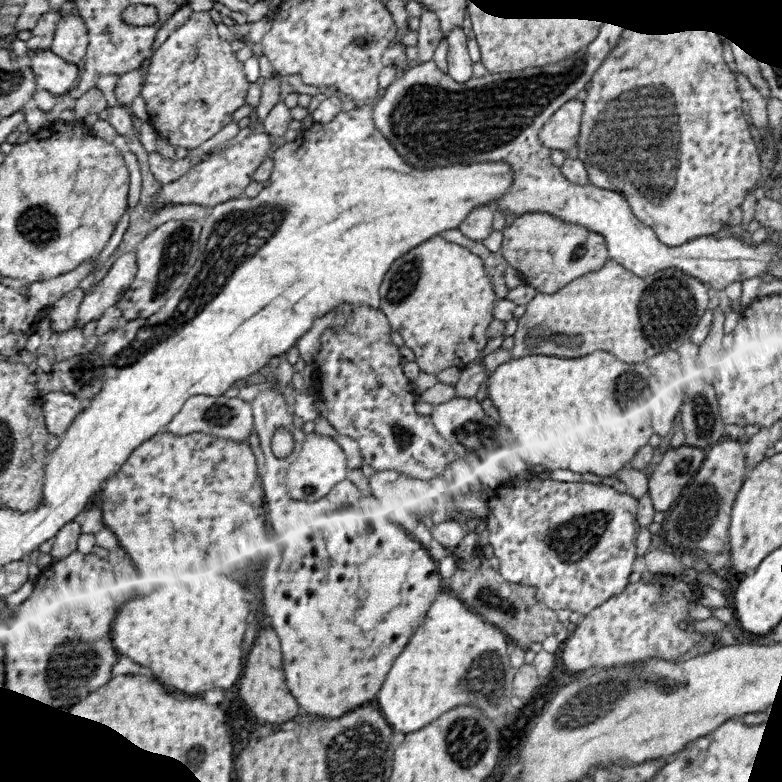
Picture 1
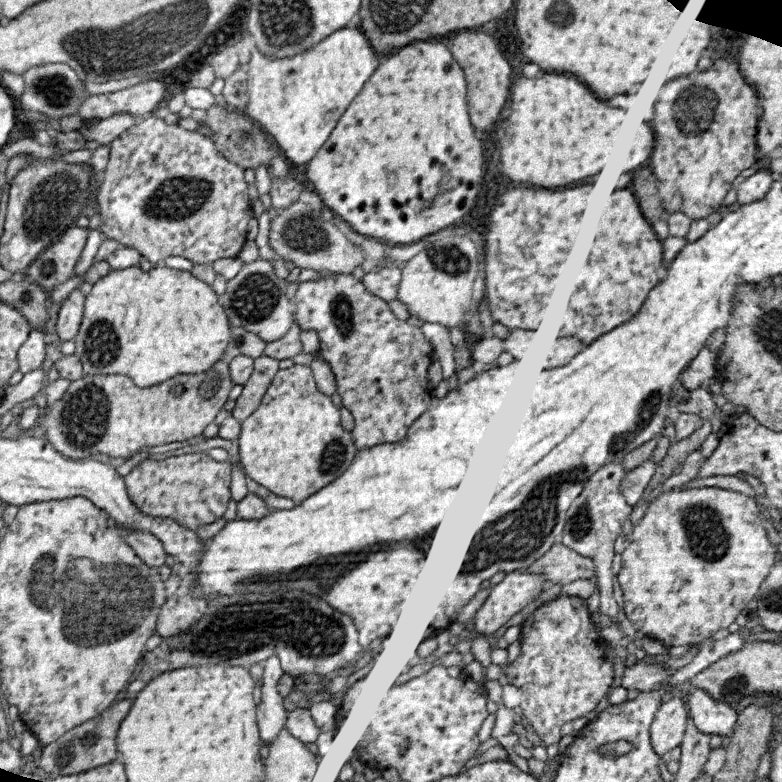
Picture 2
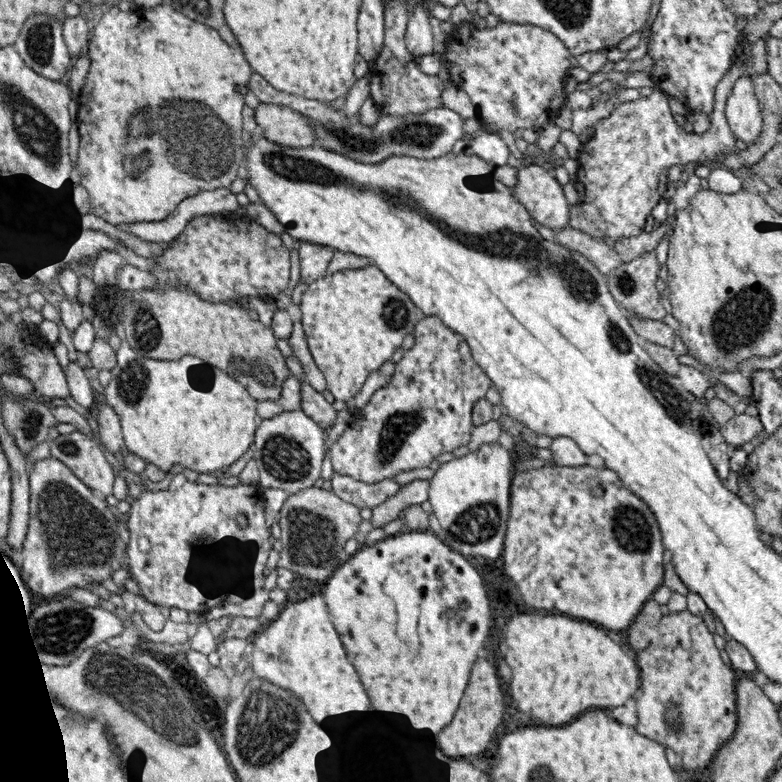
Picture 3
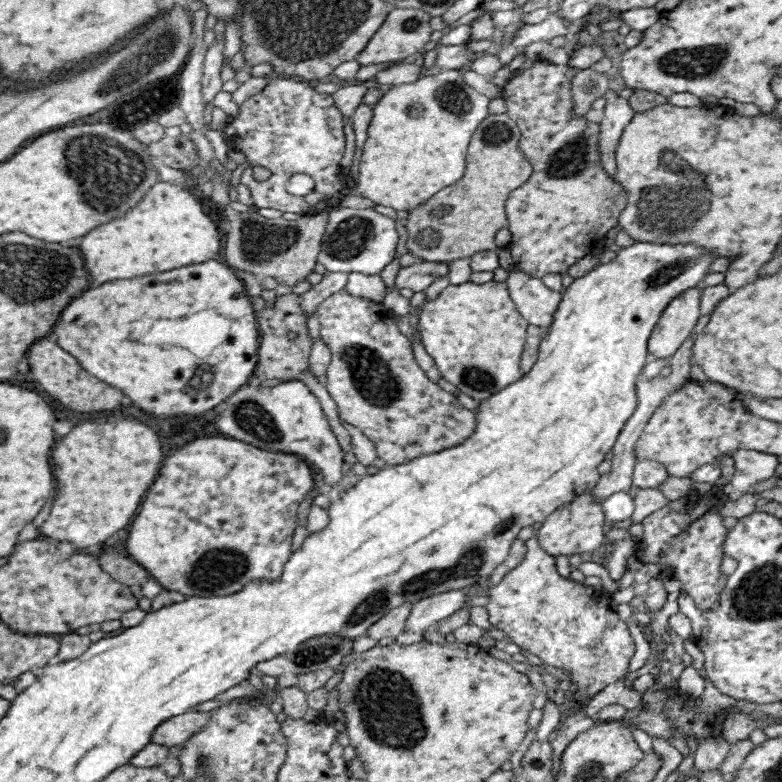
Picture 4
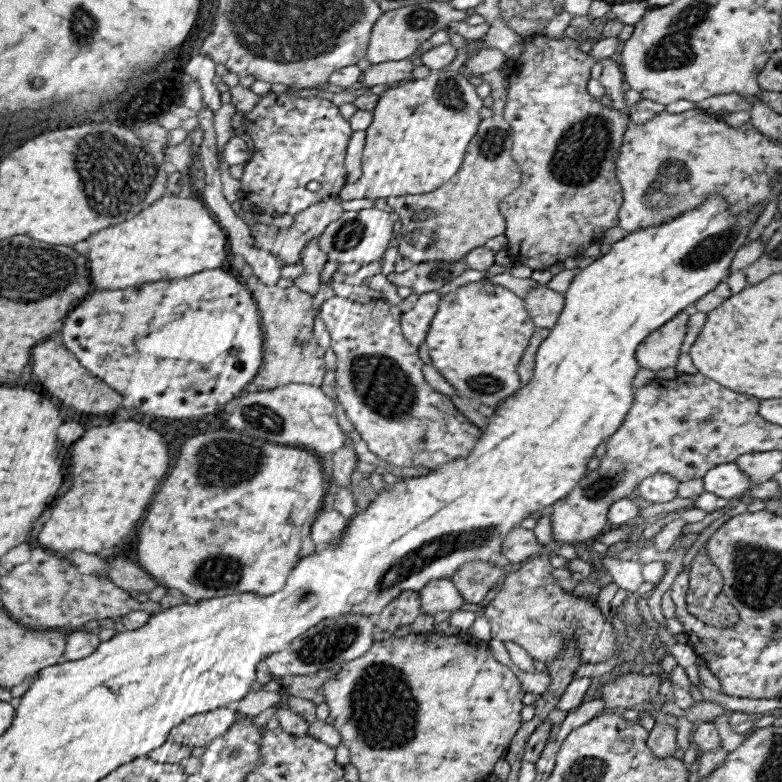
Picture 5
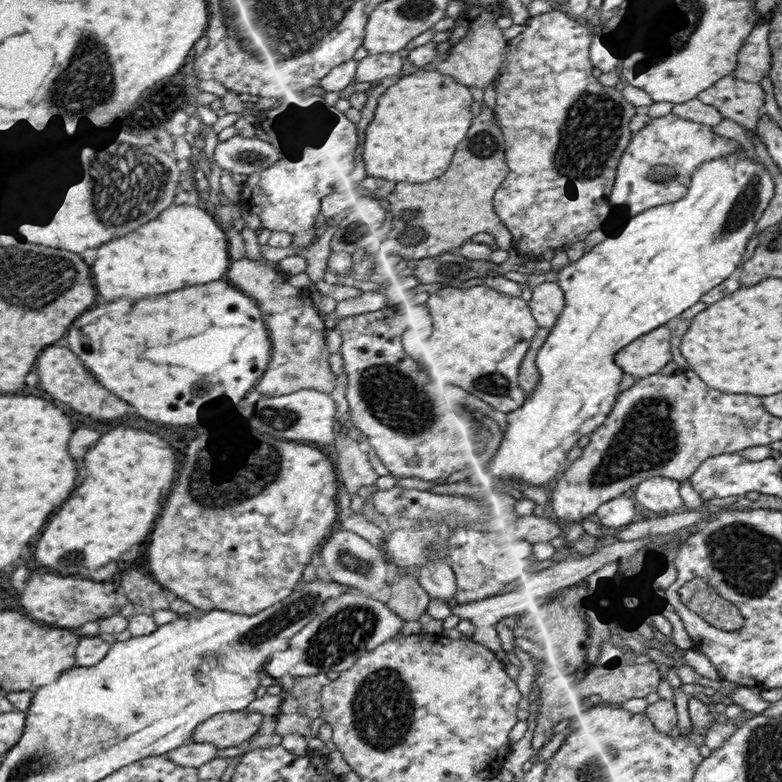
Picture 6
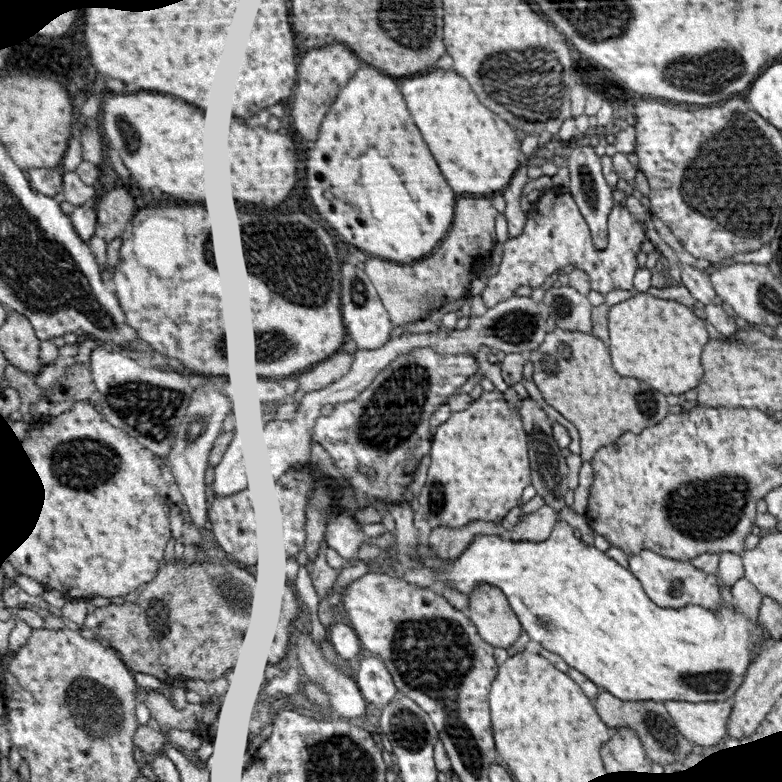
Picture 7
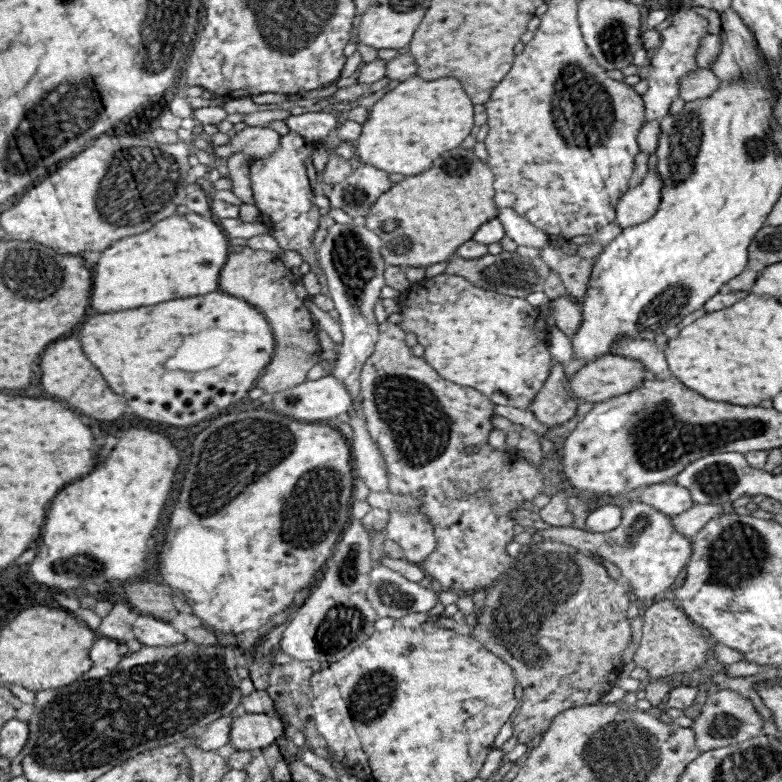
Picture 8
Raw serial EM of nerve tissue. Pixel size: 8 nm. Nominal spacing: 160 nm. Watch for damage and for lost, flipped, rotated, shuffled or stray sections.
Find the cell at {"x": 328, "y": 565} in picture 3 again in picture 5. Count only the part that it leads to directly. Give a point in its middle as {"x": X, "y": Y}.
{"x": 288, "y": 244}

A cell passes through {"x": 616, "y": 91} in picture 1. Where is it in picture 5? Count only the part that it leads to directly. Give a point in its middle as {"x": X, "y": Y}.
{"x": 668, "y": 166}

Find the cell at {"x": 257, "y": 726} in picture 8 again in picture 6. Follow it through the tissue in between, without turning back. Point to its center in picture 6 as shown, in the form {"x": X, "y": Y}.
{"x": 227, "y": 730}

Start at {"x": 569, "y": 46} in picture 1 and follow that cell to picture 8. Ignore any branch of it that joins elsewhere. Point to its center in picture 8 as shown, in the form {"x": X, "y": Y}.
{"x": 738, "y": 356}

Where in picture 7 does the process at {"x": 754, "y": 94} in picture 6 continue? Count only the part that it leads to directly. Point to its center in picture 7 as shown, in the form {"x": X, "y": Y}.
{"x": 778, "y": 620}

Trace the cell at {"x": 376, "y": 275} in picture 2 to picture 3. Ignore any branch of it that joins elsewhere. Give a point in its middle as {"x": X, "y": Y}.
{"x": 358, "y": 494}

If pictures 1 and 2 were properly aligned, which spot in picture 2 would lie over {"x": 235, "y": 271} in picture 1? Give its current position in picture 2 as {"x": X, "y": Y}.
{"x": 524, "y": 492}

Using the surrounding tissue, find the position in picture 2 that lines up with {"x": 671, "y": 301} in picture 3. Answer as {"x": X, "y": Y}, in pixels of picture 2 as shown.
{"x": 625, "y": 525}

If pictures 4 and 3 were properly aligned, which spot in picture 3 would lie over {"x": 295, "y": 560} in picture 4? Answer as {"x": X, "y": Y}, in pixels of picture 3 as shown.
{"x": 609, "y": 454}

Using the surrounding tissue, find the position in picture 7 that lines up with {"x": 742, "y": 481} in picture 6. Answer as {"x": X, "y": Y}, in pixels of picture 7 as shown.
{"x": 410, "y": 756}

